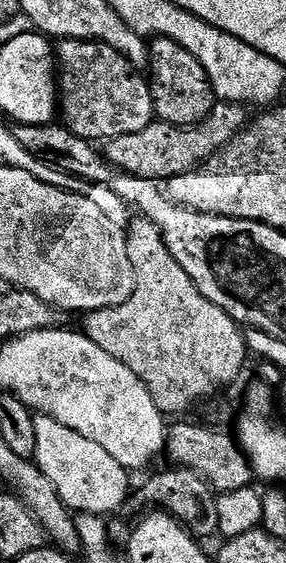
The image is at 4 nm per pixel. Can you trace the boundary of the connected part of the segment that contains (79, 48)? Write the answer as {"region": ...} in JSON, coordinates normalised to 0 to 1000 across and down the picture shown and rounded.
{"region":[[[210,73],[189,92],[192,114],[203,117],[203,201],[248,236],[325,254],[360,254],[413,240],[469,240],[469,233],[524,226],[545,208],[531,153],[507,131],[413,98],[399,83],[353,73]]]}

